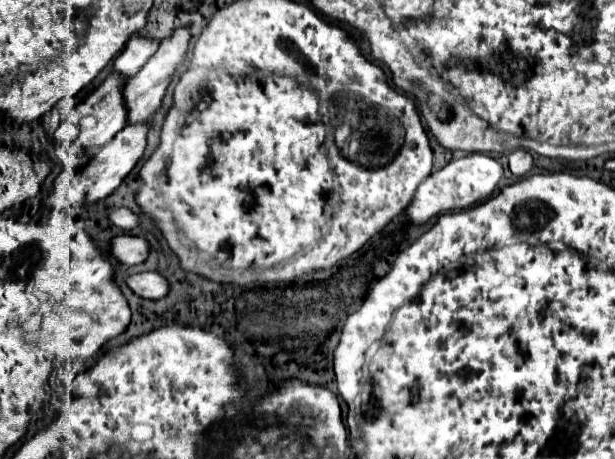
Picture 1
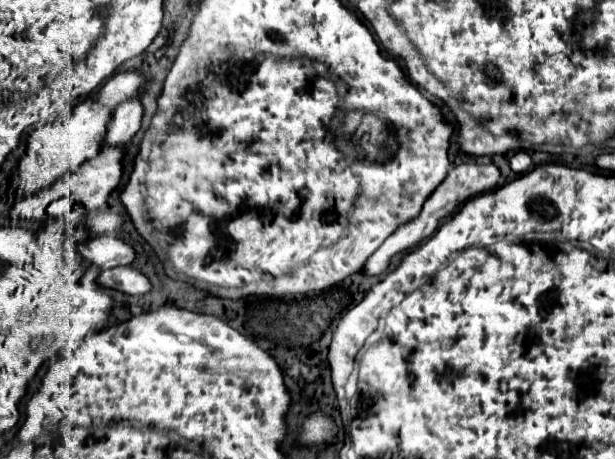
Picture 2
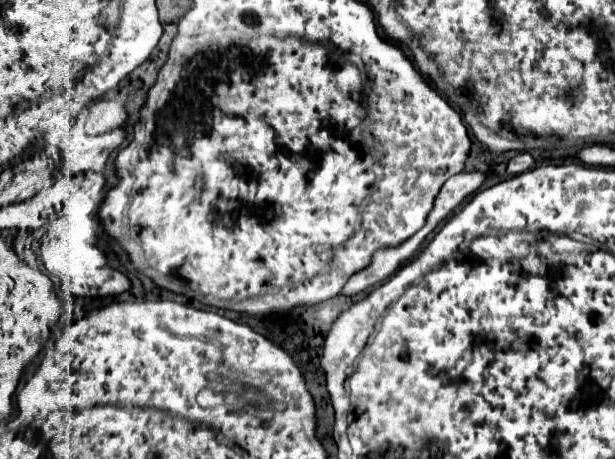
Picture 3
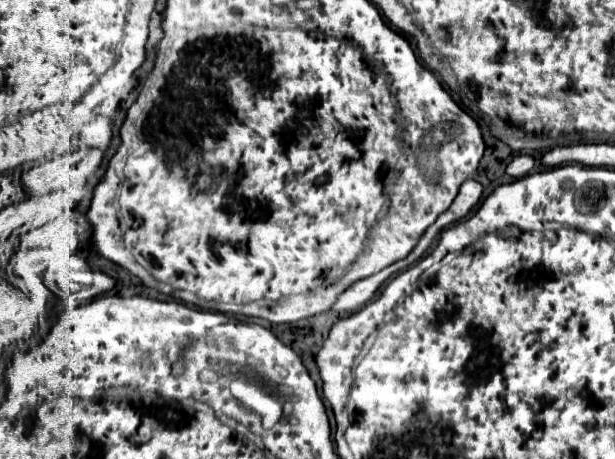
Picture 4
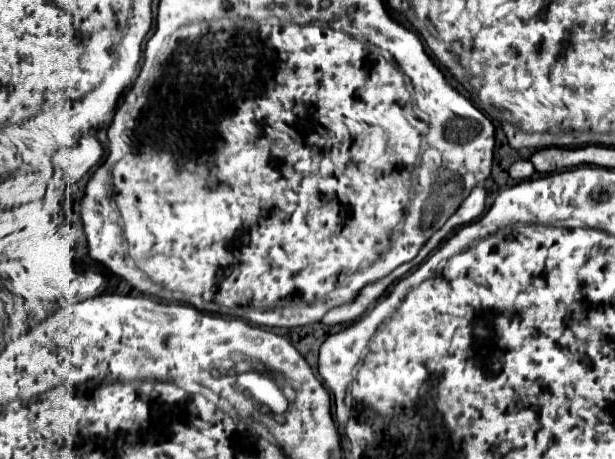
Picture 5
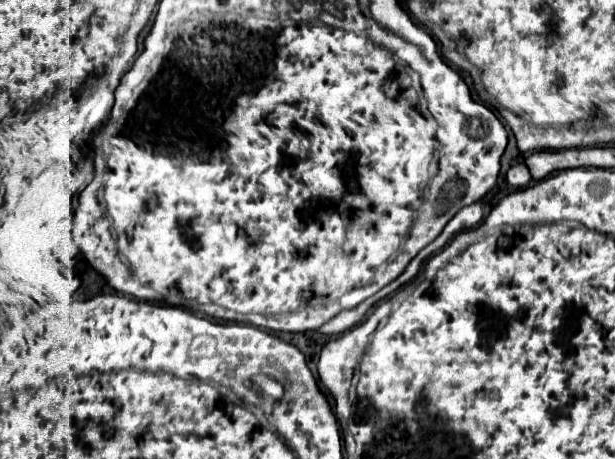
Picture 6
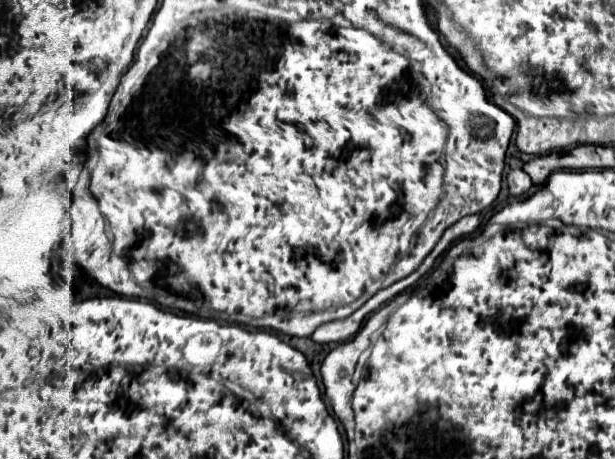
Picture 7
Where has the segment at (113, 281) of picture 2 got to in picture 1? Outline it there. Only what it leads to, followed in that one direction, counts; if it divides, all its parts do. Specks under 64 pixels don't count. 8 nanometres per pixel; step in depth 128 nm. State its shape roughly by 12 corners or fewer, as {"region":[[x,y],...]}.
{"region":[[158,272],[128,278],[142,298],[160,300],[168,294],[168,280]]}

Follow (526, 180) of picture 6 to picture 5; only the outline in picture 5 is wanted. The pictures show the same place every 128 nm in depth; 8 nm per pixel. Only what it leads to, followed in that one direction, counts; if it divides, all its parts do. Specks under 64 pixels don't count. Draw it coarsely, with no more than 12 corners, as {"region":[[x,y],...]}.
{"region":[[516,160],[508,174],[514,180],[526,180],[534,174],[530,160]]}

